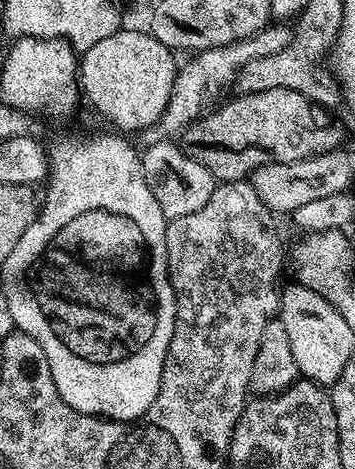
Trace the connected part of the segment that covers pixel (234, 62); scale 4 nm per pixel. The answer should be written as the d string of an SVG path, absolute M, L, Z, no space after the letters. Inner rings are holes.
M270 25L264 27L259 33L255 33L251 37L243 37L231 45L212 47L206 51L190 54L186 58L189 60L186 63L182 62L177 68L171 97L167 101L167 107L161 115L161 119L153 127L148 127L145 131L140 132L139 139L142 139L142 144L163 143L184 131L190 123L201 118L203 112L210 106L209 99L218 98L217 100L220 100L226 94L224 91L236 84L239 69L243 69L243 65L247 65L247 61L255 61L255 57L267 57L270 53L279 53L279 49L283 49L289 44L290 34L288 26Z

